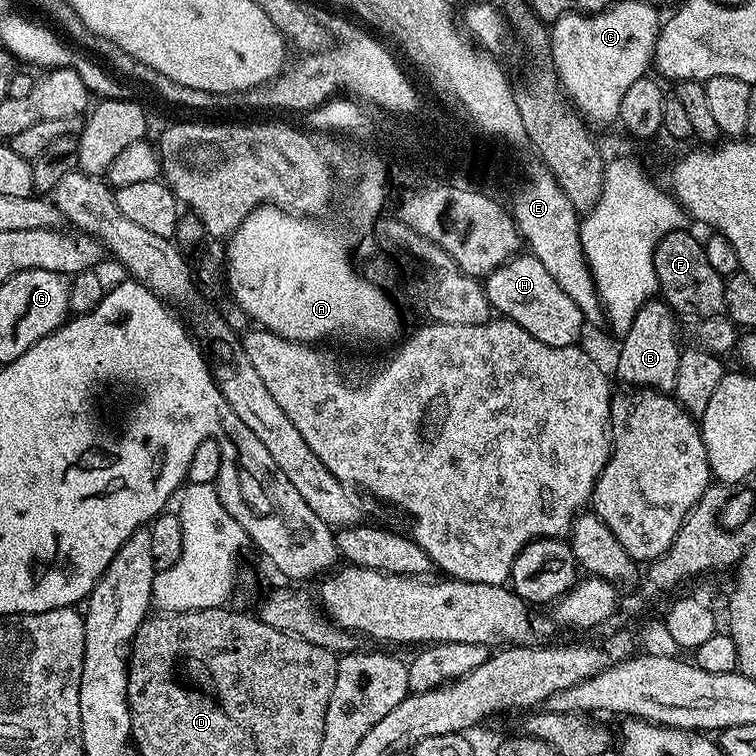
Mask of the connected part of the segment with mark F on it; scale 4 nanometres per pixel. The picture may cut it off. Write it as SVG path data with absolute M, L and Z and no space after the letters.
M688 230L666 234L656 244L656 253L652 259L656 270L656 282L659 295L664 303L672 307L672 311L695 318L719 317L726 306L725 277L710 266L706 258L703 243L688 233Z

